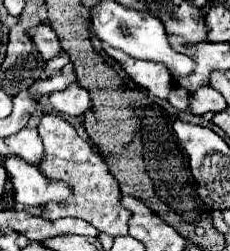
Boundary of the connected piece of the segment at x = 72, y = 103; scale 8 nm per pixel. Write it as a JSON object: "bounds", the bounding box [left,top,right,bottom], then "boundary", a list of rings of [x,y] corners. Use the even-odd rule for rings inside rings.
{"bounds":[50,84,92,116],"boundary":[[[80,84],[68,86],[62,92],[50,94],[50,102],[52,102],[54,110],[58,110],[60,114],[68,114],[68,116],[82,116],[88,110],[92,110],[90,94]]]}

